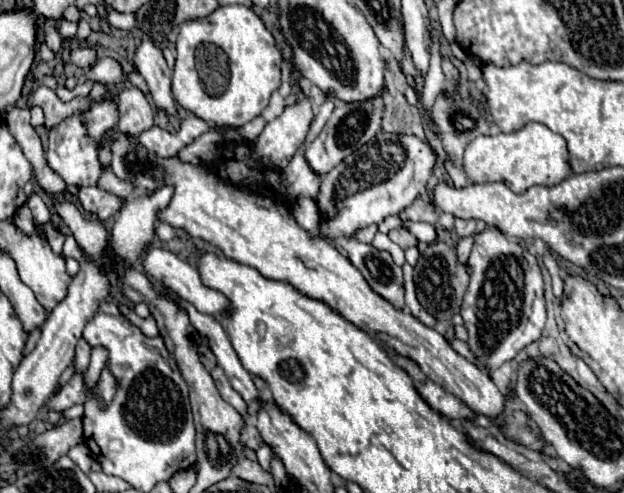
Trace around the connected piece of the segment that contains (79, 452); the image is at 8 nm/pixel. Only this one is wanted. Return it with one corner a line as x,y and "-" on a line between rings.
78,444
78,446
74,446
74,448
68,452
68,456
70,456
78,466
80,466
82,472
90,472
92,454
90,454
90,450
88,450
86,444

